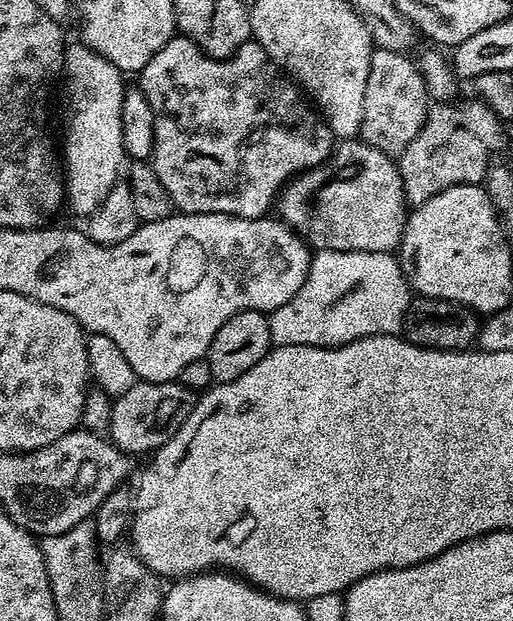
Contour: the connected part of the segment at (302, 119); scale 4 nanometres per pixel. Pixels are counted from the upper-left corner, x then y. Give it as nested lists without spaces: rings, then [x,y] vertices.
[[[177,34],[173,36],[150,62],[138,73],[138,87],[146,94],[146,102],[150,102],[150,110],[154,110],[154,150],[150,157],[152,169],[156,171],[158,182],[170,194],[173,209],[184,214],[197,212],[213,212],[214,214],[226,214],[237,216],[243,220],[258,220],[269,215],[277,203],[278,197],[285,184],[294,176],[302,172],[309,172],[323,164],[332,154],[334,137],[328,125],[324,123],[319,111],[302,95],[301,89],[268,57],[266,50],[255,40],[249,39],[228,59],[216,59],[208,56],[188,36]]]

